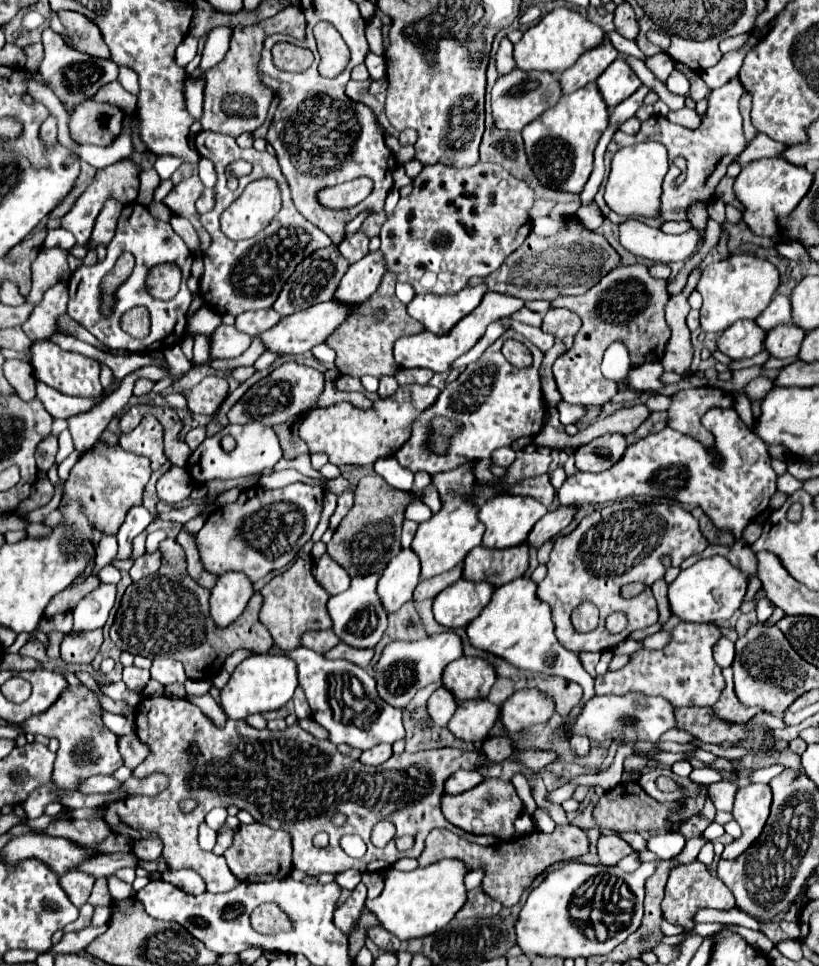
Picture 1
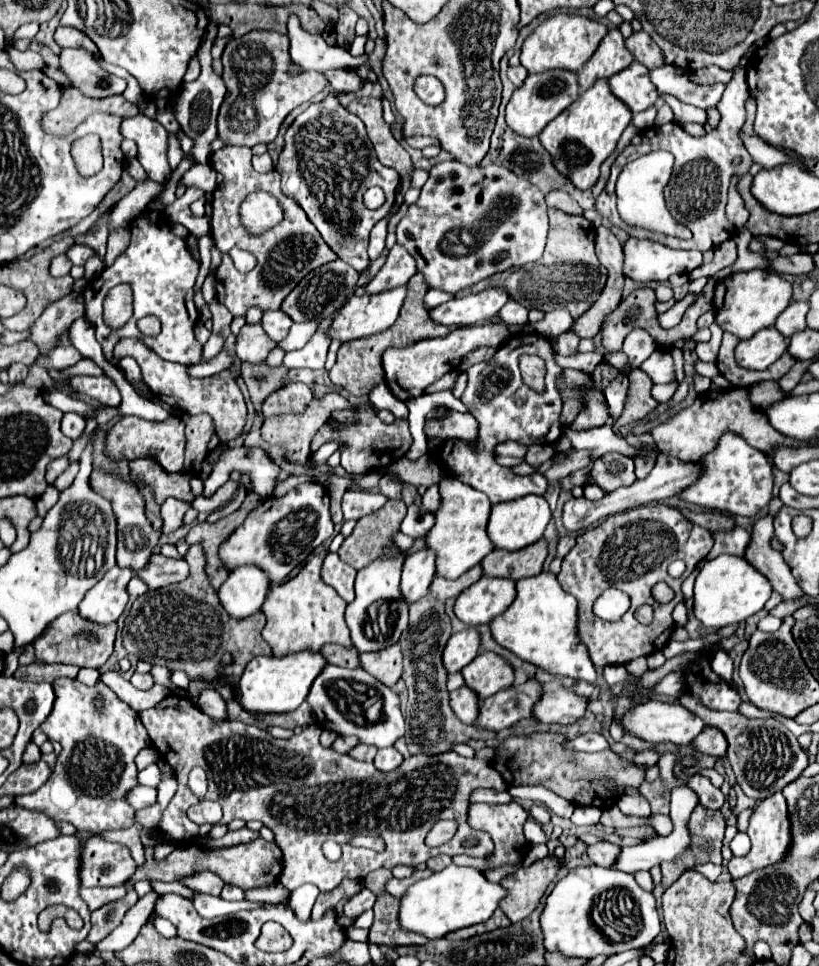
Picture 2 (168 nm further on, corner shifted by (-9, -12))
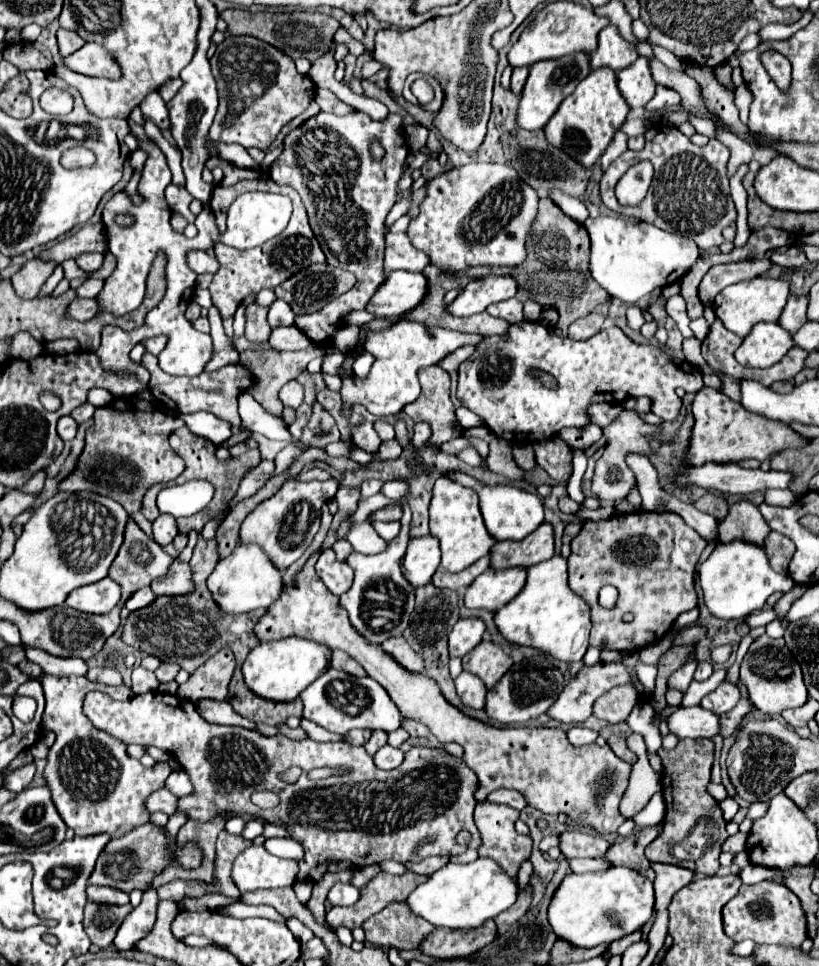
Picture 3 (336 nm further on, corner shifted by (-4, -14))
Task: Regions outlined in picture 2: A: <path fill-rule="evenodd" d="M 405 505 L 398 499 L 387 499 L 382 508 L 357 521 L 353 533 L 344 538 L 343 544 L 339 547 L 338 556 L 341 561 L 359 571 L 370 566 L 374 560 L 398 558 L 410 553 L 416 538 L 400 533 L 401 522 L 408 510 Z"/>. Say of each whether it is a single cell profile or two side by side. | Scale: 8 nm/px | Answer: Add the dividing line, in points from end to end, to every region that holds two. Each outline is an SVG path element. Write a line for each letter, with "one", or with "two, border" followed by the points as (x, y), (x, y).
A: two, border (399, 533), (396, 533), (391, 538), (405, 553)

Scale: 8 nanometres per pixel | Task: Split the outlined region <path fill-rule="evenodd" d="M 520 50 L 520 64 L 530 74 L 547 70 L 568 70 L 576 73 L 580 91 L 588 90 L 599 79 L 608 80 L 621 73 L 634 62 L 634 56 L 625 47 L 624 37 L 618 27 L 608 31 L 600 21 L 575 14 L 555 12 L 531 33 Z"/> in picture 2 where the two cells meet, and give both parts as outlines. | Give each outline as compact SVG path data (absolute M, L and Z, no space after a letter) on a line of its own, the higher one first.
M555 12L526 38L520 50L520 64L527 70L528 75L542 74L555 69L578 73L589 58L592 58L607 34L607 26L600 21L576 13Z
M618 27L608 31L598 49L580 72L576 73L580 91L588 90L599 79L608 80L621 73L634 62L634 56L625 47L624 37Z

